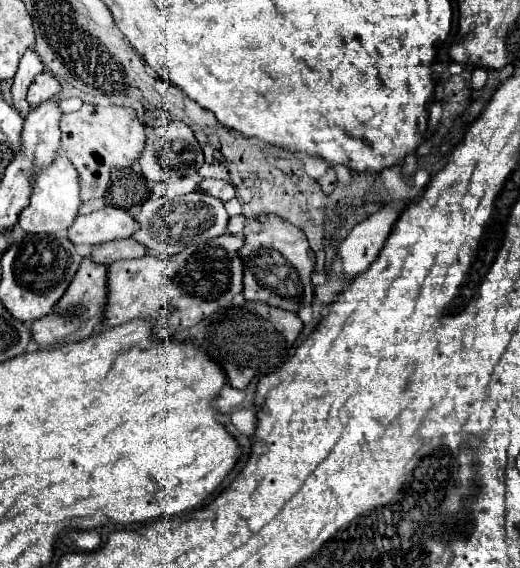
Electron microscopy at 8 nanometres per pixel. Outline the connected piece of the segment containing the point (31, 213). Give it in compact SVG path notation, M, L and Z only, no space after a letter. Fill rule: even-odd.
M55 157L51 161L51 165L47 165L45 169L41 169L39 173L33 175L31 179L31 201L29 205L21 211L19 215L19 225L31 233L43 233L53 235L53 237L66 236L69 225L75 221L75 217L79 215L79 207L81 207L81 199L79 199L79 185L77 185L77 171L73 169L71 161L65 157Z

